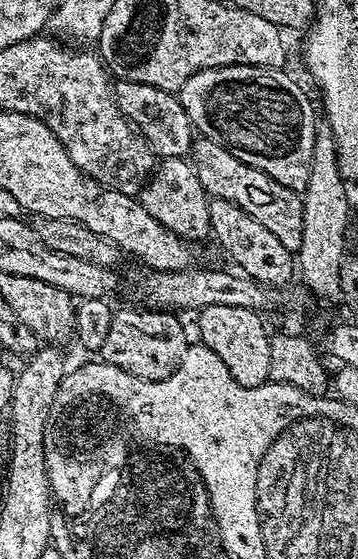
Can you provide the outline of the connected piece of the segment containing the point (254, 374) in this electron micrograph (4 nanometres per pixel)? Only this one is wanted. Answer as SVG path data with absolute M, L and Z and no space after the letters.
M207 306L200 309L197 328L198 339L209 349L215 350L235 382L254 388L268 381L270 372L269 330L266 330L256 309L239 306Z

